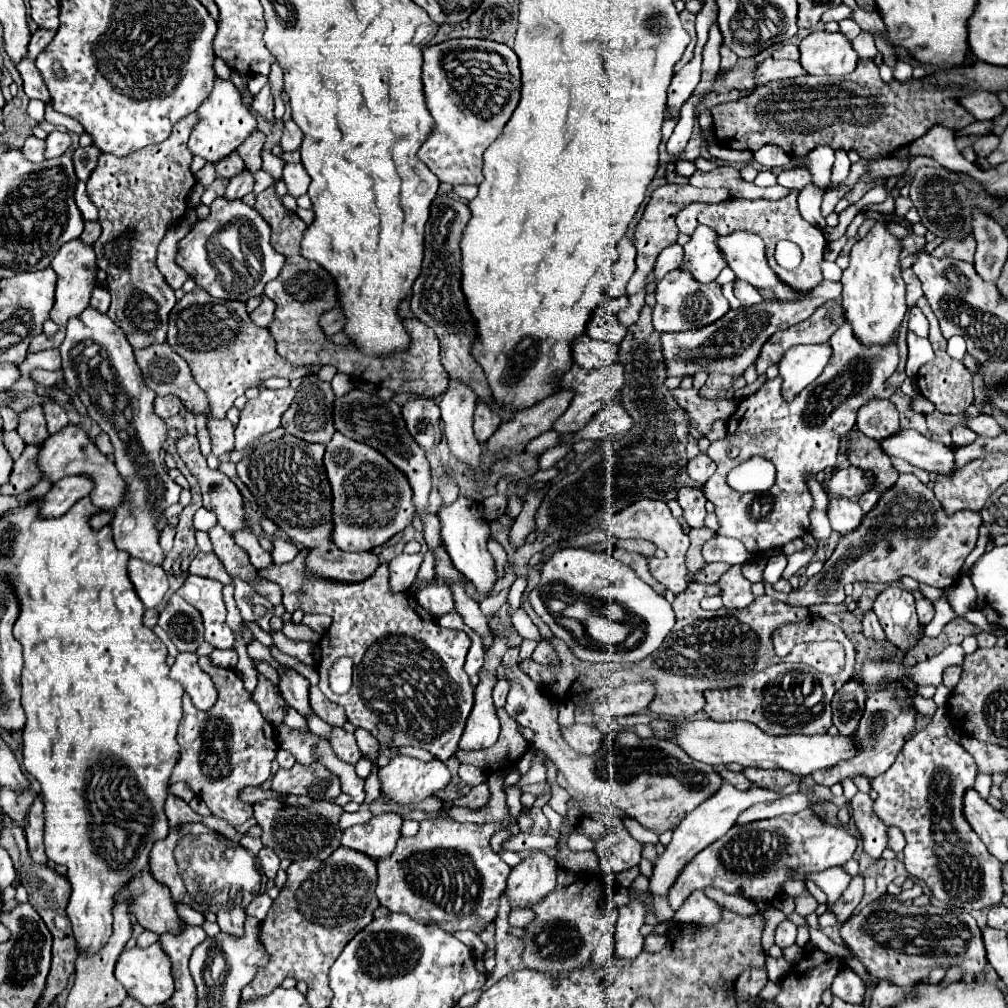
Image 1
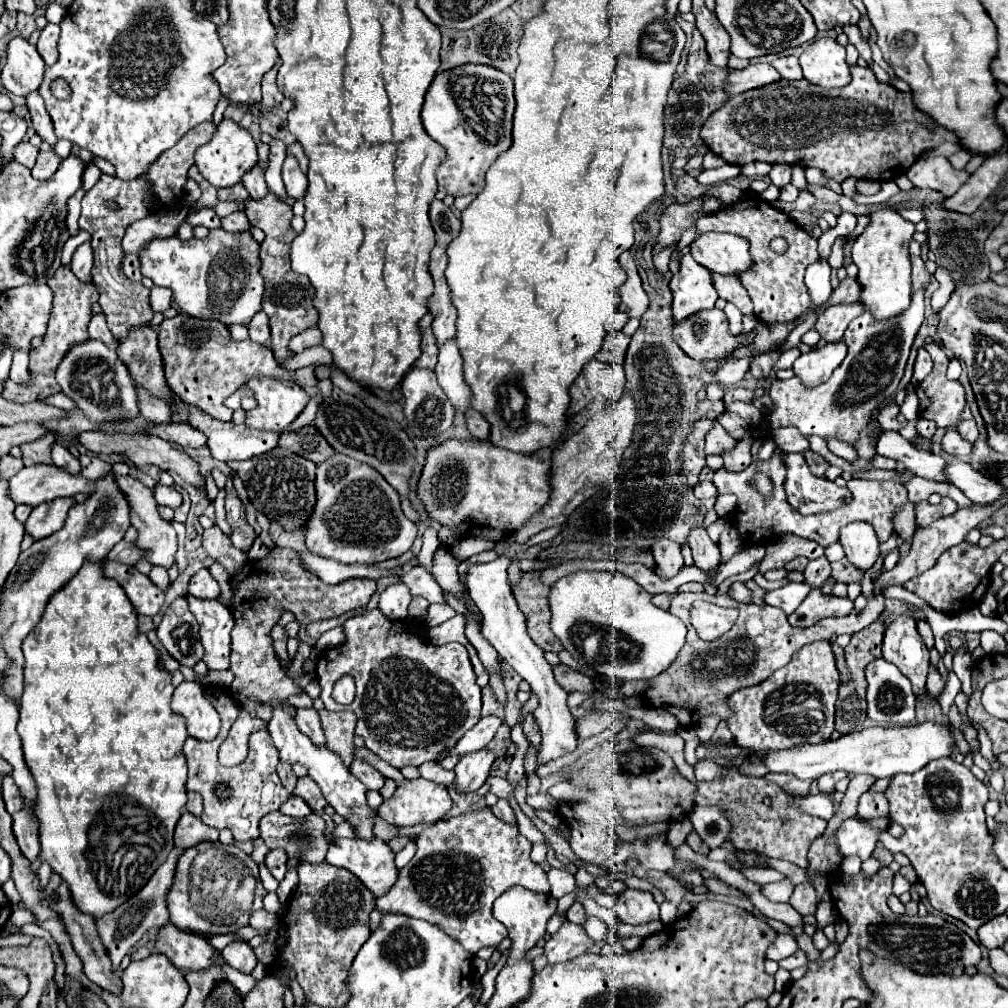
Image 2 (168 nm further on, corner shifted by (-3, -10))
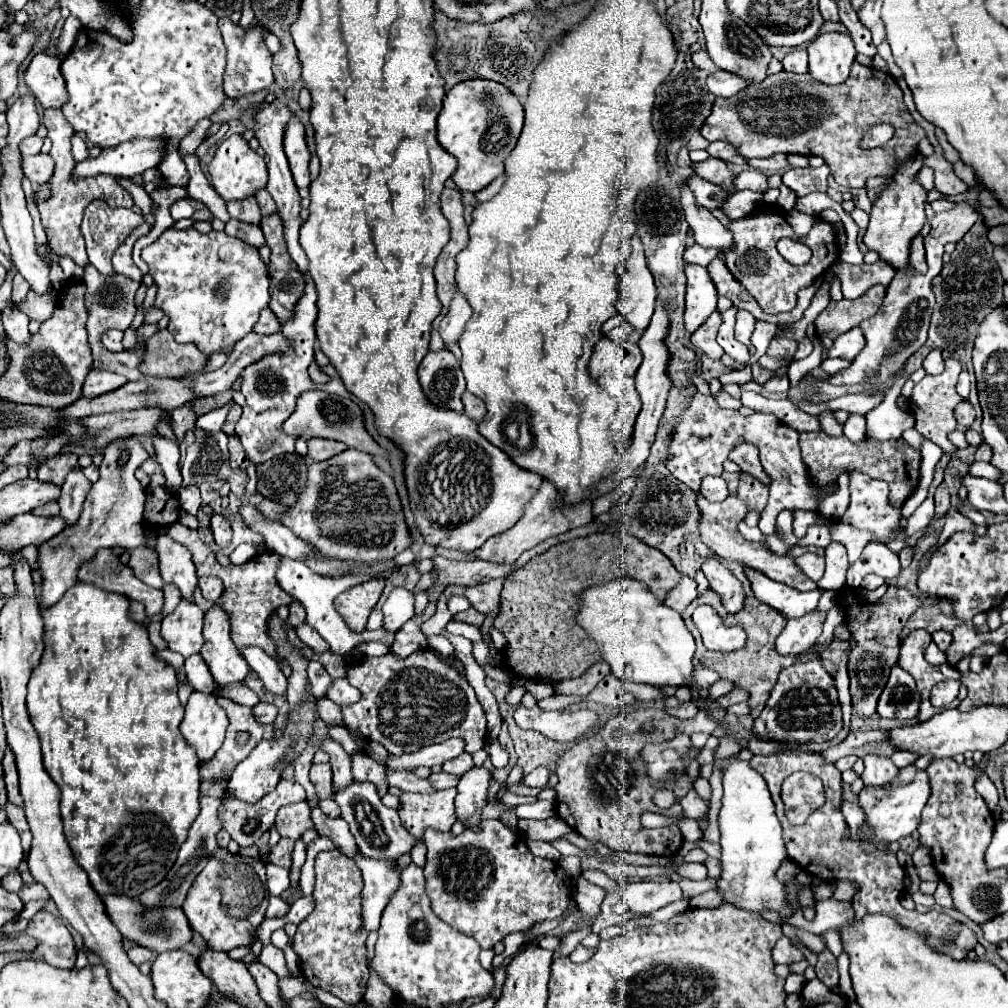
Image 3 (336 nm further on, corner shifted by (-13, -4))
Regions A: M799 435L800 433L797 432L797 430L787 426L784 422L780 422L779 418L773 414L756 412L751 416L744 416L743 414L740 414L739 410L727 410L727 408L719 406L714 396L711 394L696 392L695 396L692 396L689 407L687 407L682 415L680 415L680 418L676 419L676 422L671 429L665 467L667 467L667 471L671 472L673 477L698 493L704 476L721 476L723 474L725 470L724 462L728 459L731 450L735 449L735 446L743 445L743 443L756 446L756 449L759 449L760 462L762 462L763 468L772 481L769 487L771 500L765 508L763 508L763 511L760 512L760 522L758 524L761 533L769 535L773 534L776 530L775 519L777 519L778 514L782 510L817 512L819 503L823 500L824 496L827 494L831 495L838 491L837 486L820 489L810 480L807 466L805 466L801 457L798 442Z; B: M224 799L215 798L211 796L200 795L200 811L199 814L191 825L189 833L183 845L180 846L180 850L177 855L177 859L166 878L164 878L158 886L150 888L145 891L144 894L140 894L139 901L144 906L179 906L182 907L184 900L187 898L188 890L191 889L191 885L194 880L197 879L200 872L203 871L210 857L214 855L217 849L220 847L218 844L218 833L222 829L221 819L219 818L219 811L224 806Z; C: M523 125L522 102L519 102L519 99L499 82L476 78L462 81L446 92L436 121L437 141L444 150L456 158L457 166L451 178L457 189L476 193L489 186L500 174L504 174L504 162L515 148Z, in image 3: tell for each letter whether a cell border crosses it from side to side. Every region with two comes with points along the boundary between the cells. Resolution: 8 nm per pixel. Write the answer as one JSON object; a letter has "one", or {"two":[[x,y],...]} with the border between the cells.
{"A":"one","B":"one","C":"one"}

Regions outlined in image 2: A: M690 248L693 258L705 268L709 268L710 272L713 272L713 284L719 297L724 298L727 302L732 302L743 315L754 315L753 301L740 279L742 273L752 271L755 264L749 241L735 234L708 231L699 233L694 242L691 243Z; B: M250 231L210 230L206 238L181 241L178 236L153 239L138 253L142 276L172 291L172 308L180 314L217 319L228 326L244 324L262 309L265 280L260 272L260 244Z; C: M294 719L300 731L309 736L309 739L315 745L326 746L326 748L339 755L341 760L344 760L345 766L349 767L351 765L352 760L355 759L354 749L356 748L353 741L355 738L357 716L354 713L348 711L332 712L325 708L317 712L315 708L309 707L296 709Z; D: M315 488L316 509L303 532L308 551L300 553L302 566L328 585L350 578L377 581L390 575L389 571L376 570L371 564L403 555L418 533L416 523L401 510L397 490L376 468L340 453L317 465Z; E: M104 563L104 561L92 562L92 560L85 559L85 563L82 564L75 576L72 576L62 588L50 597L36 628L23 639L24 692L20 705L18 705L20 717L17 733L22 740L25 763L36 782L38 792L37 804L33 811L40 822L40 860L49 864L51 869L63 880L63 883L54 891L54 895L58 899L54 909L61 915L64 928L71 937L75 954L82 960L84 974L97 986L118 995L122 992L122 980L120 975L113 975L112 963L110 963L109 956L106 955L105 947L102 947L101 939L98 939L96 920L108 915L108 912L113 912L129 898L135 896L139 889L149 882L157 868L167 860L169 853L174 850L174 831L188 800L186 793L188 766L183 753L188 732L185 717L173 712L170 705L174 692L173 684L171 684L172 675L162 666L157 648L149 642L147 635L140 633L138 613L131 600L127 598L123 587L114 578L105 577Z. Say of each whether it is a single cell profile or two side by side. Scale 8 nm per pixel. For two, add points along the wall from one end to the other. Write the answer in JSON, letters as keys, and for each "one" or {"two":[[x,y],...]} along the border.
{"A":{"two":[[713,273],[734,275],[739,278]]},"B":"one","C":{"two":[[318,712],[323,730],[324,745]]},"D":{"two":[[308,551],[310,550],[325,558],[335,559],[343,563],[370,565]]},"E":{"two":[[63,881],[68,888],[69,899],[73,905],[78,910],[90,915],[95,921]]}}

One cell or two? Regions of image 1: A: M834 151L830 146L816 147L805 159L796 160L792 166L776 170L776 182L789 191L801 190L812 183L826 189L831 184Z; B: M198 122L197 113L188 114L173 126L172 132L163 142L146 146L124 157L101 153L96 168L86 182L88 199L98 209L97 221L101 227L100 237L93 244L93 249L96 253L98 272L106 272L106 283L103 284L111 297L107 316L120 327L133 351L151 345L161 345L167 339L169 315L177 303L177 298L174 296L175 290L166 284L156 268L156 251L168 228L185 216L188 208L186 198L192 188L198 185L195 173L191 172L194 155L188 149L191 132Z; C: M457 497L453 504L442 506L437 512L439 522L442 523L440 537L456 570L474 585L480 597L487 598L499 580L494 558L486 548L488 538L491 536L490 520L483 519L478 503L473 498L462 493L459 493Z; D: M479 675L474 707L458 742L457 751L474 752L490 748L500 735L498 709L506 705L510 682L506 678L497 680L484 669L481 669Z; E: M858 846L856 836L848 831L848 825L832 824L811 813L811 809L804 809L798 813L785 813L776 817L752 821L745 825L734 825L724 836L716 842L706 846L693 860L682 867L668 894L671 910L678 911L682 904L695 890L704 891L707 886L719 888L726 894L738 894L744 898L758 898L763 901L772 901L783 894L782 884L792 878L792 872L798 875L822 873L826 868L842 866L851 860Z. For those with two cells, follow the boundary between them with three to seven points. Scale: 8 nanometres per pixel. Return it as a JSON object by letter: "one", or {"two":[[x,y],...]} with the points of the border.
{"A":{"two":[[792,165],[803,167],[809,173],[812,182]]},"B":"one","C":"one","D":{"two":[[498,680],[493,685],[491,691],[492,704],[497,710]]},"E":"one"}

